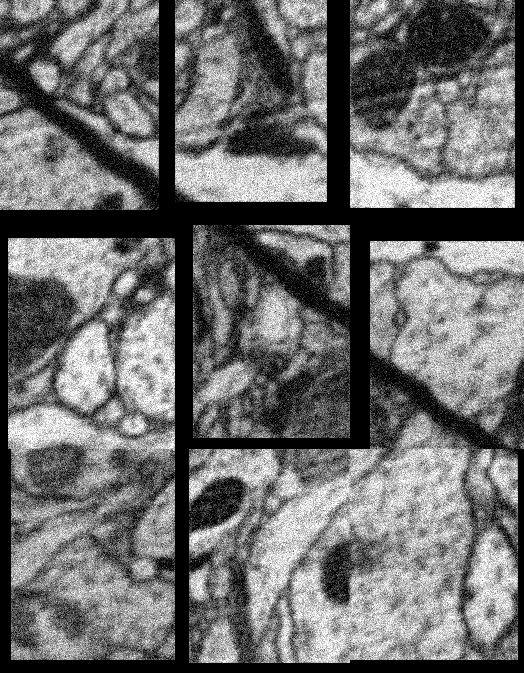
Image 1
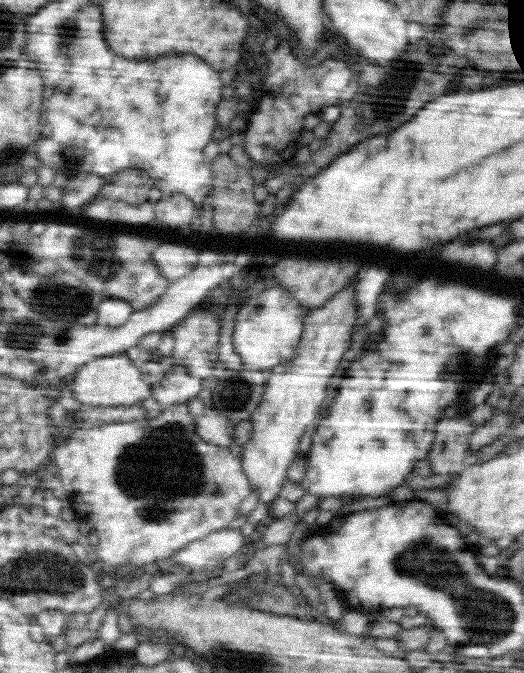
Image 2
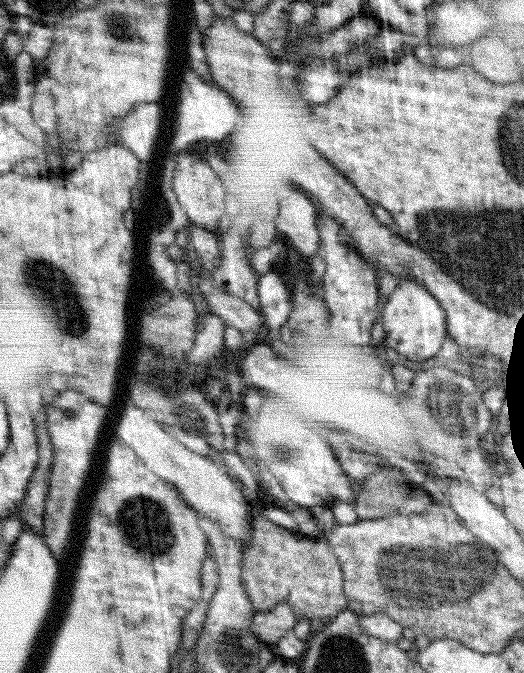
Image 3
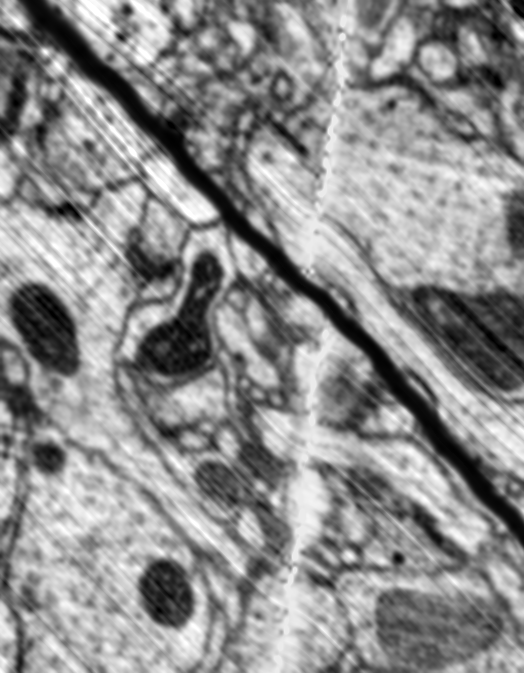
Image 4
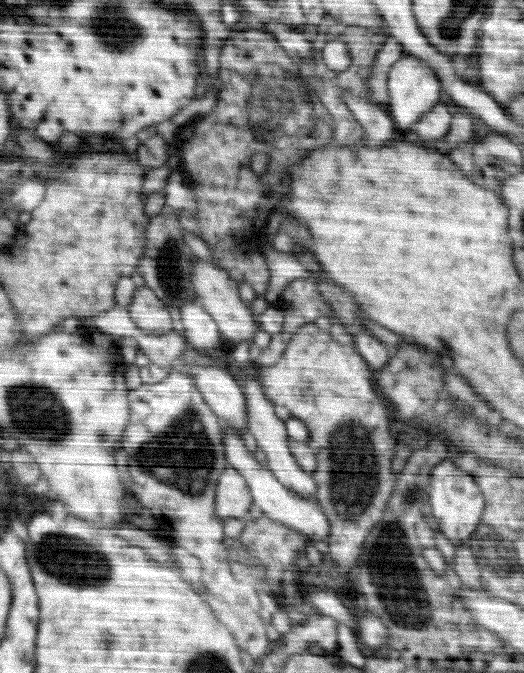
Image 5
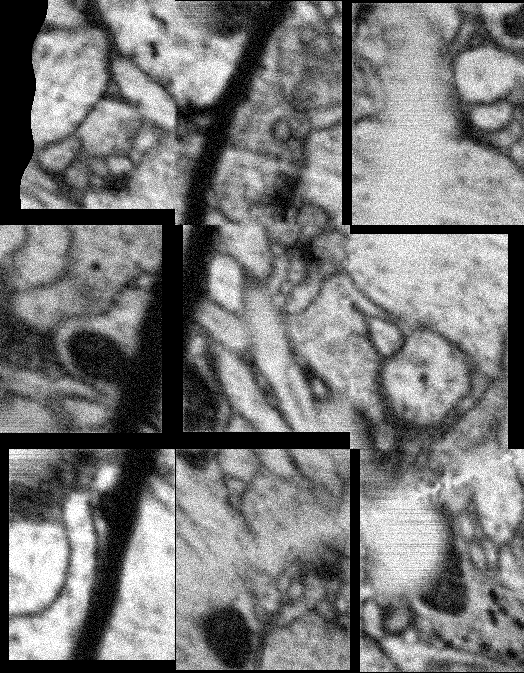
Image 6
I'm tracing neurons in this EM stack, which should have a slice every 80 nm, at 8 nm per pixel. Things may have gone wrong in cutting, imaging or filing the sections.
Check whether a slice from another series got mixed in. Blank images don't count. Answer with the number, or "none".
2

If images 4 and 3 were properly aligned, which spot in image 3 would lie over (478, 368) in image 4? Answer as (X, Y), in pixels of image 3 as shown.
(486, 284)

